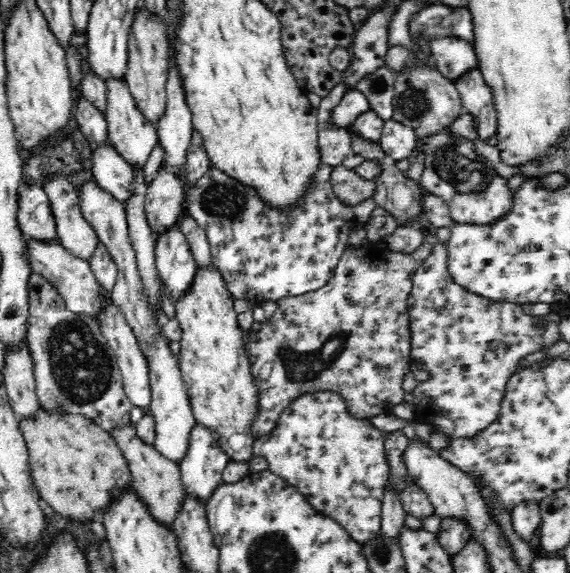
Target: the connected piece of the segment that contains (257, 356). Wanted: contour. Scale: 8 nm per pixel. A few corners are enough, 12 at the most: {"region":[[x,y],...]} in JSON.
{"region":[[347,248],[277,299],[245,345],[259,413],[337,391],[355,418],[403,404],[407,297],[430,256]]}

